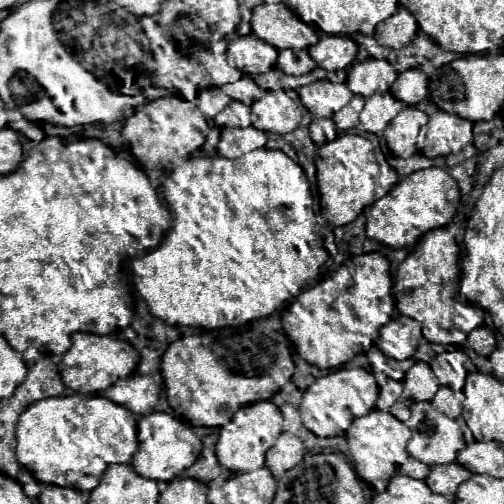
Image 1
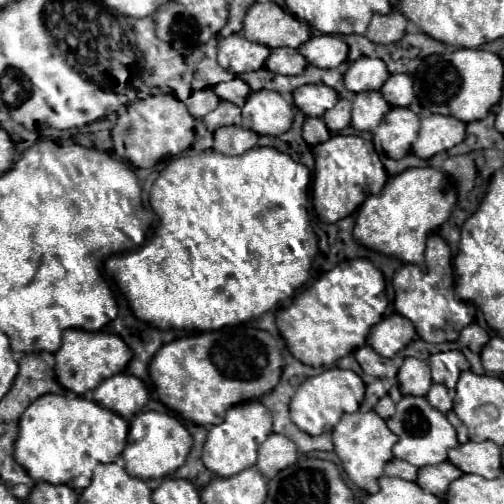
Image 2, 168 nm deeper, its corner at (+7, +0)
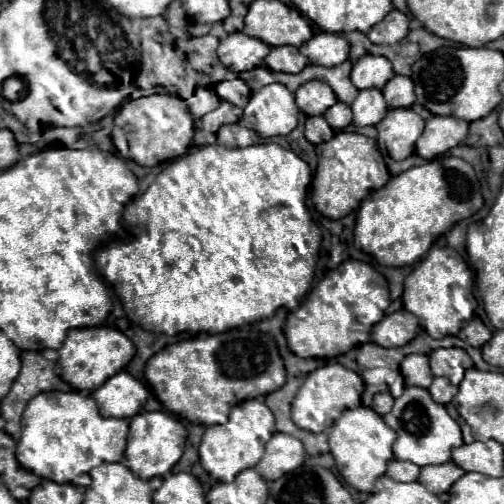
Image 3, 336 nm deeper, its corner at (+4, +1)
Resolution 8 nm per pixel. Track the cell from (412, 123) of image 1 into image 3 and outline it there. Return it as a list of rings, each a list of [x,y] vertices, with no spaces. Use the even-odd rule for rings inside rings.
[[[391,108],[383,122],[379,122],[379,138],[385,140],[387,152],[393,160],[405,160],[415,152],[415,142],[423,132],[423,118],[411,108]]]

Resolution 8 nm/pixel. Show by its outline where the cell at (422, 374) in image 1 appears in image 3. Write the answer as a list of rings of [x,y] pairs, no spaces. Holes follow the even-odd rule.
[[[409,354],[401,362],[401,374],[405,378],[405,386],[419,386],[429,388],[433,382],[433,374],[427,362],[427,356],[423,354]]]

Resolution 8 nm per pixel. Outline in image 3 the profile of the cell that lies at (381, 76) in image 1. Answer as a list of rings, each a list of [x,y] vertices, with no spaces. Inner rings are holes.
[[[371,54],[359,58],[351,70],[351,82],[357,90],[365,90],[365,88],[381,90],[393,76],[395,72],[391,68],[391,62],[383,56],[371,56]]]

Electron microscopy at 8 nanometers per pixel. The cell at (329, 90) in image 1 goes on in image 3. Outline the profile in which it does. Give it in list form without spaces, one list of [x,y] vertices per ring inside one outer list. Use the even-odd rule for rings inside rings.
[[[311,80],[299,86],[299,90],[295,92],[295,102],[307,116],[319,116],[337,102],[337,96],[329,84],[321,80]]]

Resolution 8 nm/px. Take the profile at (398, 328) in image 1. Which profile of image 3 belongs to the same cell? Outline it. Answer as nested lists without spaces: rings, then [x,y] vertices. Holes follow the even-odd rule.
[[[399,310],[393,314],[387,314],[381,322],[373,326],[371,340],[383,348],[397,348],[411,342],[419,332],[419,320],[407,312]]]

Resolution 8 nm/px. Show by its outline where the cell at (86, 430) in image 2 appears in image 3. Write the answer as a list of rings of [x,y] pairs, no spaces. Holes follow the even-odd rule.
[[[45,392],[45,394],[37,394],[25,408],[23,412],[23,434],[21,440],[17,444],[17,460],[19,464],[41,476],[47,480],[53,480],[57,484],[75,484],[75,486],[89,486],[91,478],[89,478],[89,470],[105,464],[105,462],[121,462],[123,460],[123,452],[125,452],[125,442],[127,442],[127,430],[129,424],[127,420],[119,420],[119,418],[103,418],[99,414],[99,408],[95,404],[95,400],[87,394],[79,394],[79,392]]]

